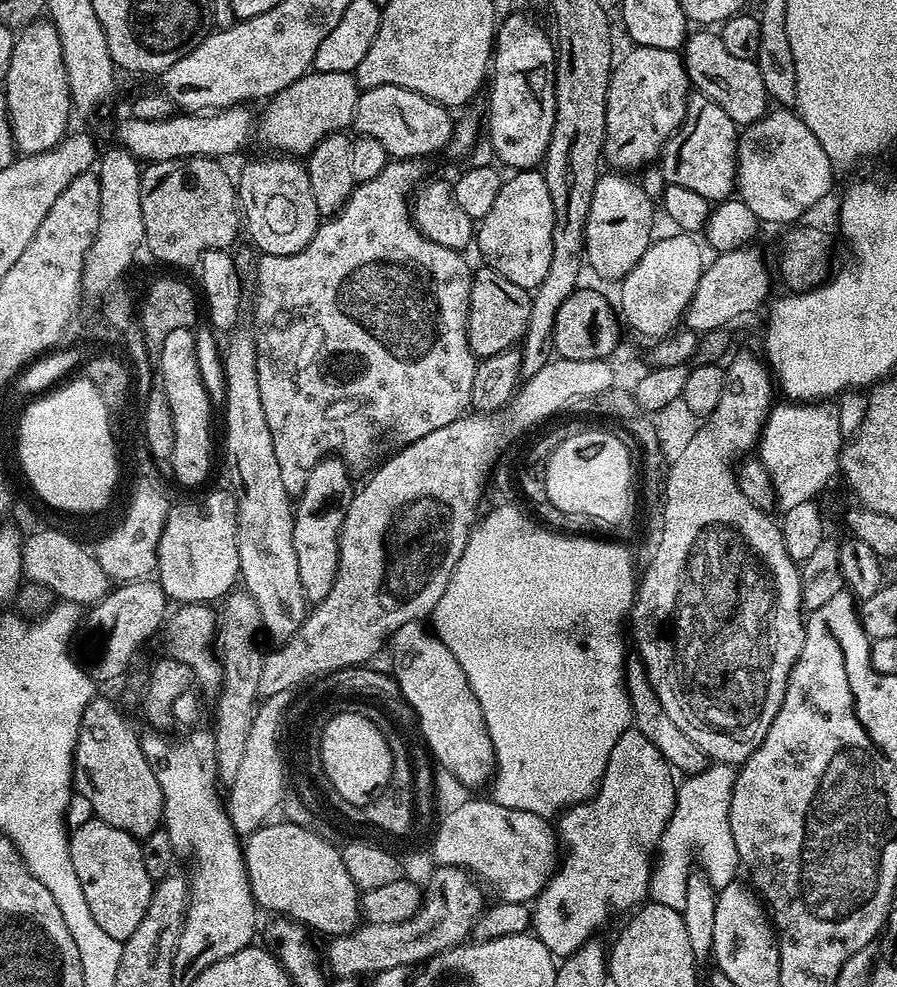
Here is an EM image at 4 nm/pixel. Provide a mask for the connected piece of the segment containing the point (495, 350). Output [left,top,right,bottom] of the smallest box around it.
[468,267,531,358]

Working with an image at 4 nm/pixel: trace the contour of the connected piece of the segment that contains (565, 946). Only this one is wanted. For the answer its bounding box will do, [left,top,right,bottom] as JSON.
[531,730,678,957]

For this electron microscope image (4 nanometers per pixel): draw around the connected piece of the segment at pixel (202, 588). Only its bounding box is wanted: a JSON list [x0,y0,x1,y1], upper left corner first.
[155,491,239,605]

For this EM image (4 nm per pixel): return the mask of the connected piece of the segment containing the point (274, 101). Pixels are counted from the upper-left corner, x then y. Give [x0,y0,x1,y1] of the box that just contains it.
[254,70,361,158]

